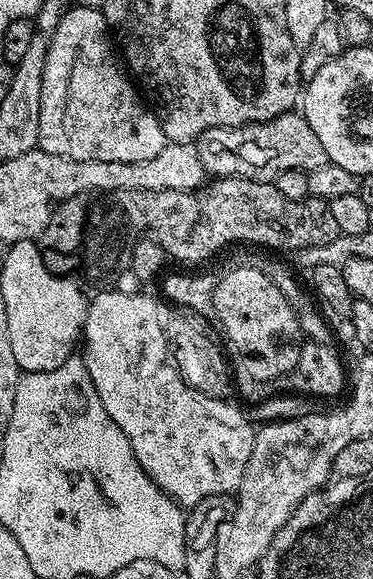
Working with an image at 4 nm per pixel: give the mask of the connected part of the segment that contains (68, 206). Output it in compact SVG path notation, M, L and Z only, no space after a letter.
M220 177L211 180L209 184L197 191L124 191L123 189L113 189L107 193L101 191L91 191L88 193L81 193L75 197L68 198L63 201L61 205L55 209L52 219L48 219L48 227L44 227L40 238L40 248L42 250L42 258L48 267L48 271L52 271L57 277L69 277L83 286L89 287L94 291L110 291L115 288L114 285L118 281L118 276L123 272L124 274L130 268L130 253L134 250L135 243L146 234L151 233L154 240L160 243L160 247L164 247L167 258L178 261L206 261L213 253L221 251L225 245L230 245L233 241L251 241L251 246L265 247L270 249L295 249L301 251L304 249L311 249L312 247L320 247L324 243L332 243L338 236L338 228L336 227L336 219L330 210L330 203L322 201L319 197L312 197L309 195L303 196L303 201L293 201L290 197L285 197L280 190L277 189L277 184L268 181L253 181L247 177Z

